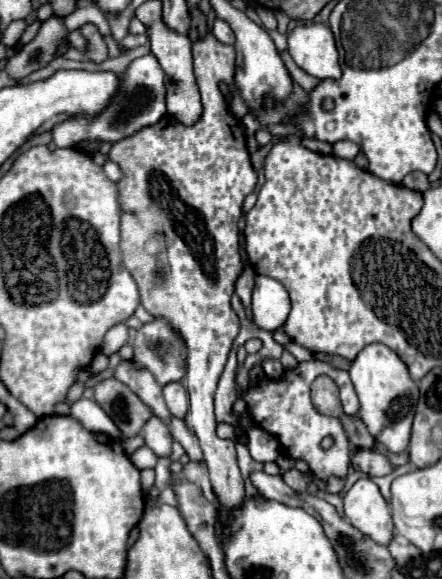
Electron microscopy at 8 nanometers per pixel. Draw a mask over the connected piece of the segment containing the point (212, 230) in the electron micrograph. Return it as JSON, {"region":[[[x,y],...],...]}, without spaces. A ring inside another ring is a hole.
{"region":[[[212,32],[204,38],[192,42],[192,60],[194,60],[194,76],[202,94],[204,114],[200,122],[194,126],[182,126],[174,120],[174,116],[166,114],[164,120],[154,124],[152,128],[142,128],[136,136],[128,136],[112,146],[108,158],[116,162],[124,178],[118,182],[120,192],[120,210],[122,210],[122,226],[120,226],[120,252],[126,270],[136,280],[140,290],[142,306],[154,316],[164,316],[186,340],[188,348],[188,374],[184,386],[190,394],[190,412],[186,416],[186,426],[198,438],[200,448],[204,452],[204,460],[210,470],[212,488],[218,496],[220,514],[232,510],[244,498],[244,482],[236,462],[236,450],[232,440],[220,440],[216,436],[216,420],[214,420],[214,390],[218,378],[228,360],[234,338],[240,332],[238,314],[232,310],[230,298],[234,294],[234,282],[242,272],[242,260],[238,254],[238,218],[242,214],[244,198],[254,192],[256,186],[256,170],[250,164],[250,154],[246,150],[246,134],[242,124],[230,114],[224,96],[218,88],[220,78],[234,76],[234,46],[222,44],[216,40]]]}

